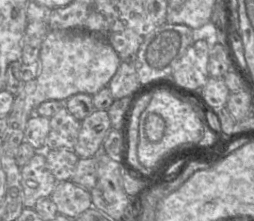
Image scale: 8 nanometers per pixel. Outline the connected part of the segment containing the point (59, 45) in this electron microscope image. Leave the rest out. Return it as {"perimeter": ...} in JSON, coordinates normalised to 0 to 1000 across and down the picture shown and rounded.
{"perimeter":[[[197,131],[157,222],[134,484],[185,452],[260,457],[307,421],[370,430],[417,394],[476,267],[449,217],[386,158],[323,131]]]}

